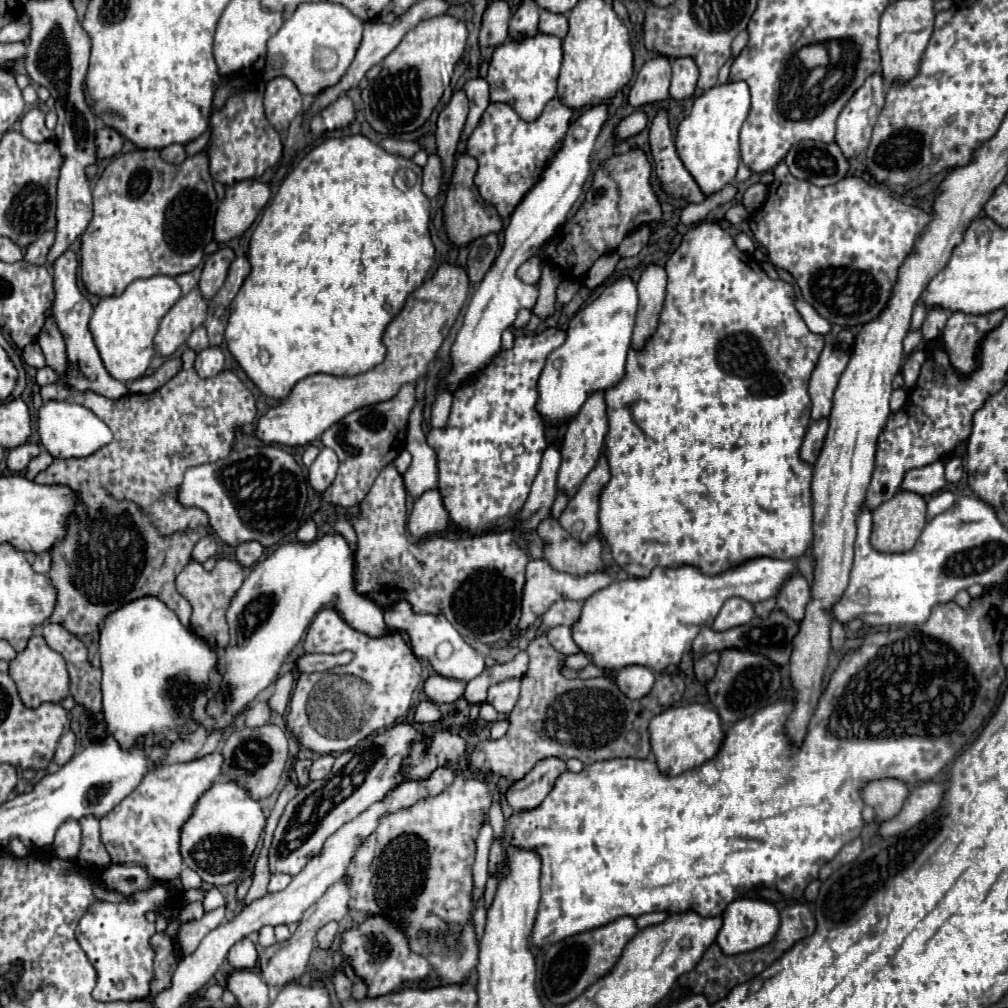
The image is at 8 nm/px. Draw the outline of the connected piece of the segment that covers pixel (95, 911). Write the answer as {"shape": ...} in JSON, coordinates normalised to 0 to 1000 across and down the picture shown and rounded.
{"shape":[[[153,880],[147,884],[133,886],[133,896],[107,896],[97,894],[93,896],[87,906],[79,912],[75,920],[75,932],[85,943],[89,955],[97,963],[97,975],[91,983],[93,991],[97,993],[131,993],[139,991],[147,985],[147,977],[151,971],[151,951],[153,943],[147,932],[155,926],[153,916],[143,912],[145,904],[153,904],[157,898],[167,896],[169,886],[163,880]]]}

